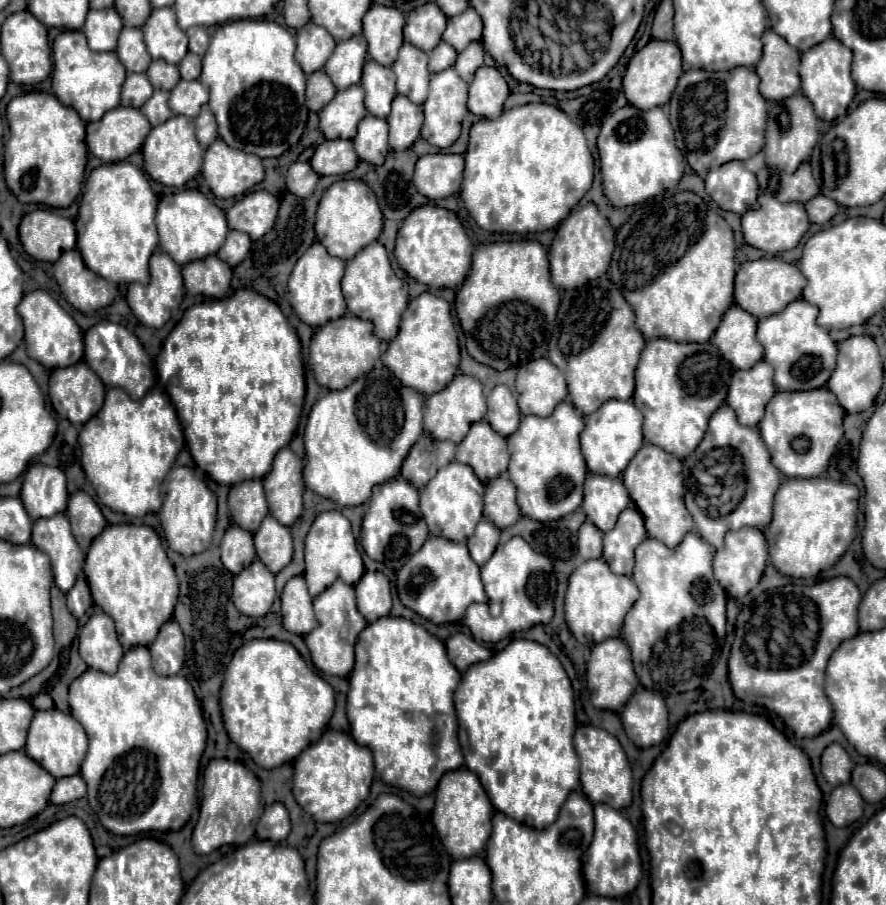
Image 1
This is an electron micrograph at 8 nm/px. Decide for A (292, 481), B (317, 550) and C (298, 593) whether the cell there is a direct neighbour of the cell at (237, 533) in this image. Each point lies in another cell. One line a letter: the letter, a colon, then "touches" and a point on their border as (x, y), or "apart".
A: apart
B: apart
C: apart

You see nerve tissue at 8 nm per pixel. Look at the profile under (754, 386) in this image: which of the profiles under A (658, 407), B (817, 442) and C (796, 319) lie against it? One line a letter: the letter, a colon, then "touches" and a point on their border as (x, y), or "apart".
A: touches (728, 386)
B: touches (765, 408)
C: touches (773, 372)

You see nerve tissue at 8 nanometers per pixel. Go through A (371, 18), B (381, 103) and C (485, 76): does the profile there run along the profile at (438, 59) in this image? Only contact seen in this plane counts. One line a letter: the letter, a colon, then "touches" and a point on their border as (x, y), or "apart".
A: apart
B: apart
C: apart

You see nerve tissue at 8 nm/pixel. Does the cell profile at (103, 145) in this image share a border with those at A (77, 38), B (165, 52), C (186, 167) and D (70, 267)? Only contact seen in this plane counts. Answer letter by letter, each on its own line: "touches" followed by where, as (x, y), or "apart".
A: touches (103, 115)
B: apart
C: touches (145, 138)
D: apart

